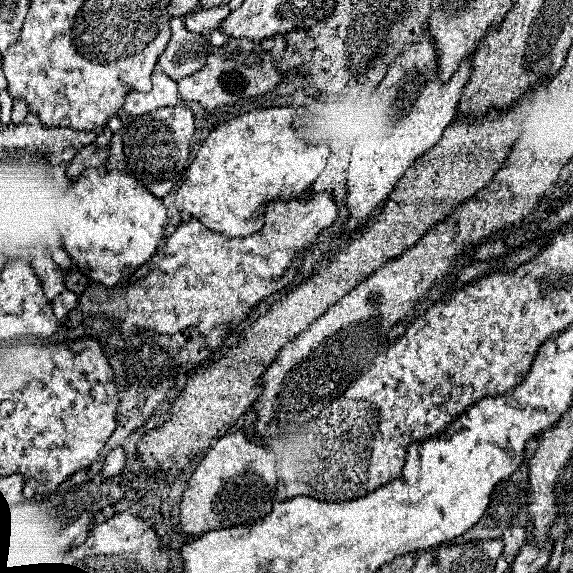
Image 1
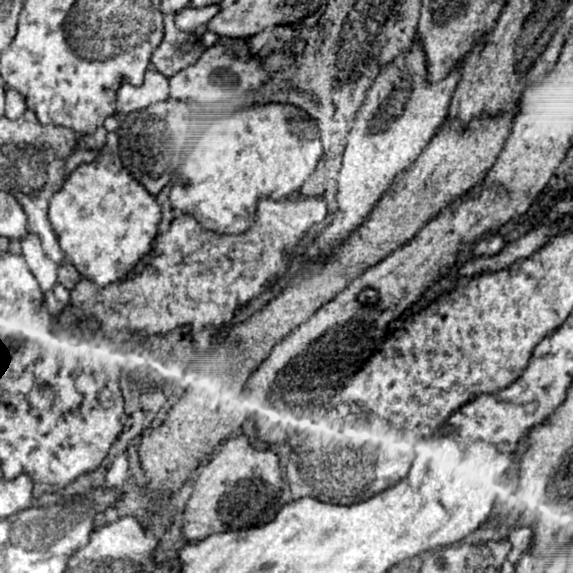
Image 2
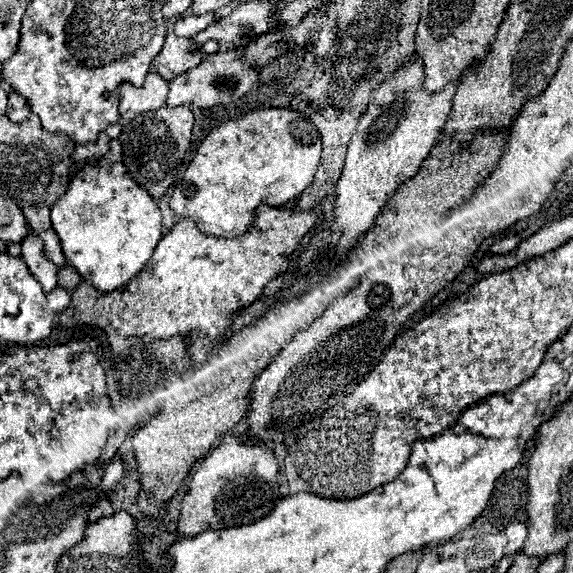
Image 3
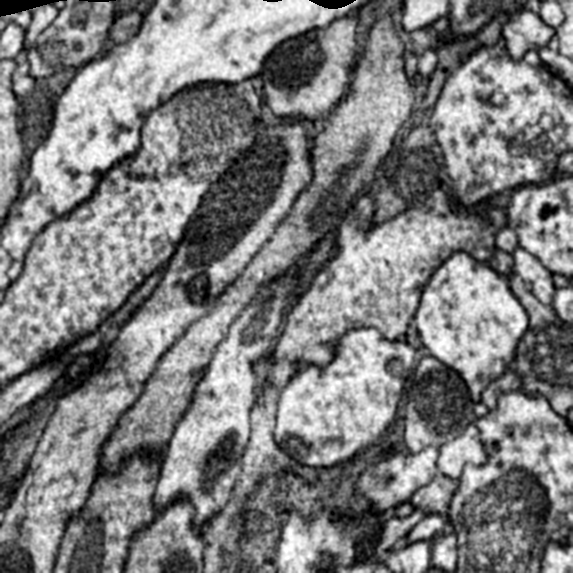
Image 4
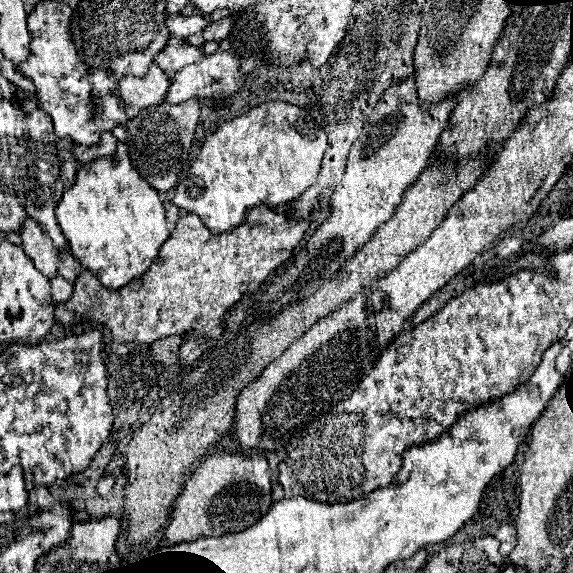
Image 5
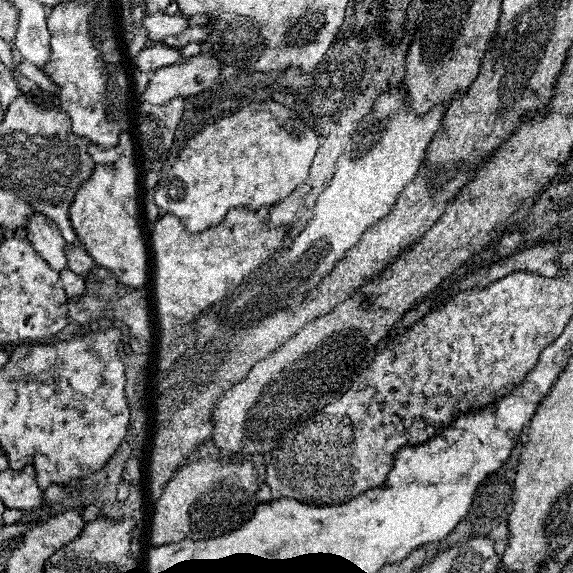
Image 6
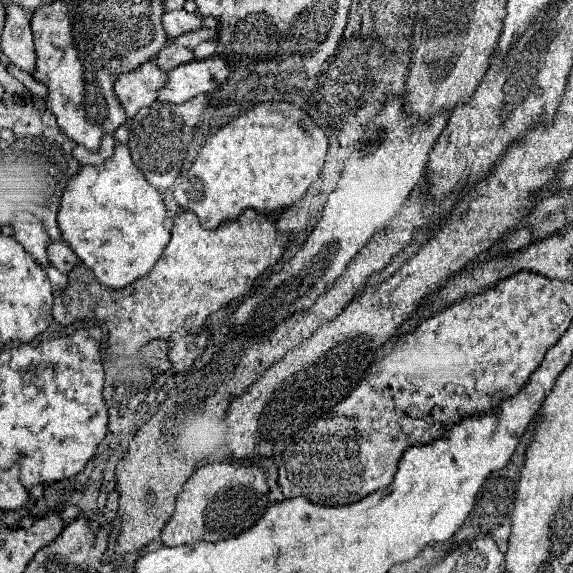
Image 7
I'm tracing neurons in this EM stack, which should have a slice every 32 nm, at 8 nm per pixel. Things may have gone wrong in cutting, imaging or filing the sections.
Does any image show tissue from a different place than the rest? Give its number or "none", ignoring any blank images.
none

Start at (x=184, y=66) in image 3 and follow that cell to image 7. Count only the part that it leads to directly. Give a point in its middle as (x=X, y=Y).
(x=168, y=59)

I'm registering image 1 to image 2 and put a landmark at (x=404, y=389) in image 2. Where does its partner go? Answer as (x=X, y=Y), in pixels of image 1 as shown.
(x=410, y=391)

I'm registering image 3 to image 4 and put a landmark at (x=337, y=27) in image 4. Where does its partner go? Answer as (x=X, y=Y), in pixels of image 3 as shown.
(x=194, y=529)

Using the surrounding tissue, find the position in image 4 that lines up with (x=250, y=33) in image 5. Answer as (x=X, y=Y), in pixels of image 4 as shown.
(x=369, y=529)

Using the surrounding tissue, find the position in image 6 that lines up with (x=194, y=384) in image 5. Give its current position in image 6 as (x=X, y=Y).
(x=174, y=385)

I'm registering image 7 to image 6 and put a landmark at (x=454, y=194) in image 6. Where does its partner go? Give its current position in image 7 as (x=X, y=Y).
(x=460, y=194)

